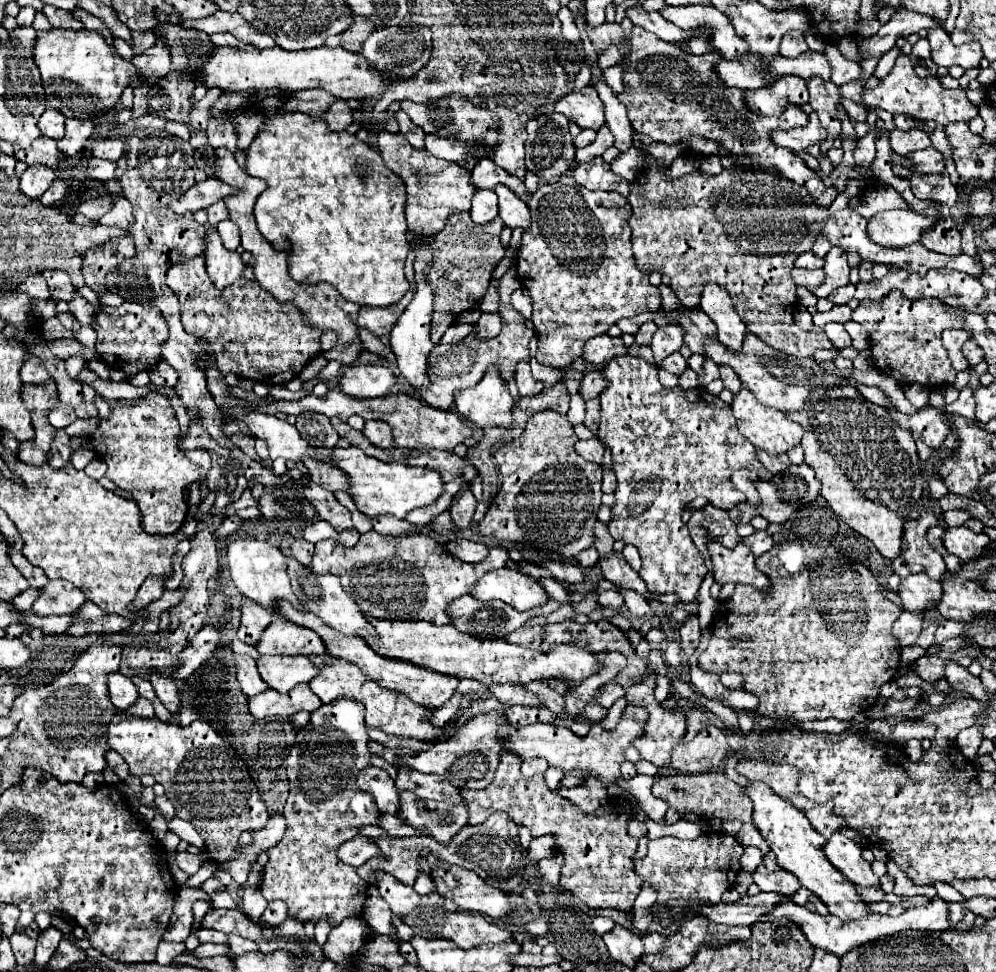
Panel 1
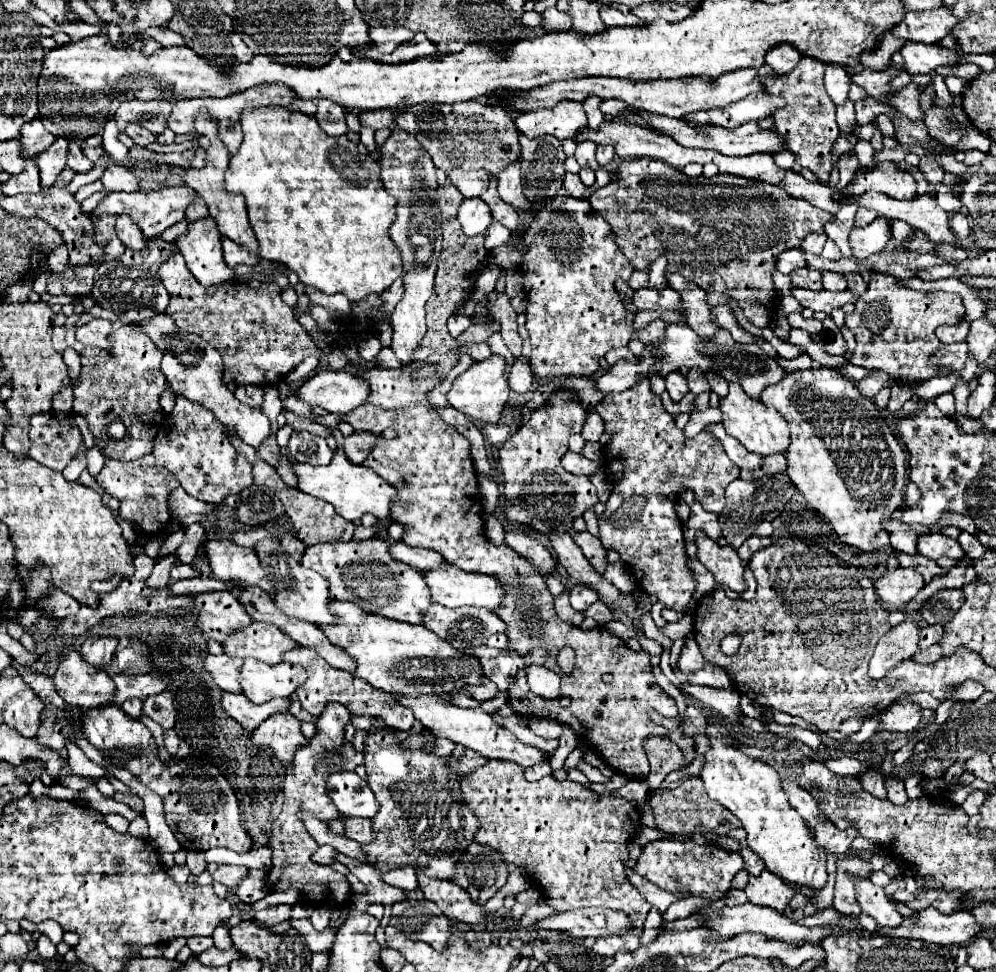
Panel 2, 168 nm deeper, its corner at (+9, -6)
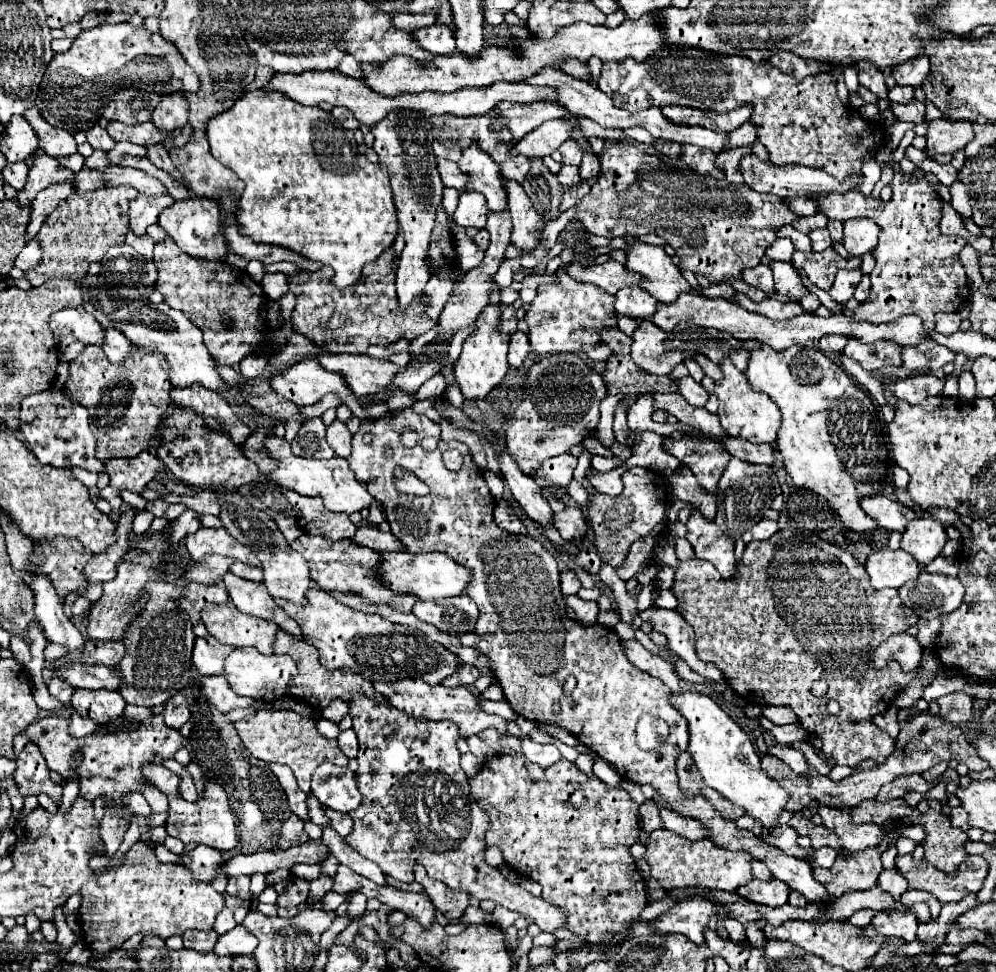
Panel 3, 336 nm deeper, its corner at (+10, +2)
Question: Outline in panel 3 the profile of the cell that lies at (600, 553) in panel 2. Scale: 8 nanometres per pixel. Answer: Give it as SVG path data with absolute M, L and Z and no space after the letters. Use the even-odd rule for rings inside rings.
M567 507L565 511L555 513L555 527L559 529L563 539L583 539L587 533L587 523L583 519L581 509L575 507Z

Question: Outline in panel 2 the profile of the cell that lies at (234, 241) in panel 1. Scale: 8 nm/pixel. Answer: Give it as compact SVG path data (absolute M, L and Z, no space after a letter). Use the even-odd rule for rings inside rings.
M222 237L222 245L224 245L224 261L228 263L228 267L236 265L254 267L258 263L258 257L252 257L244 245L236 245L228 237Z

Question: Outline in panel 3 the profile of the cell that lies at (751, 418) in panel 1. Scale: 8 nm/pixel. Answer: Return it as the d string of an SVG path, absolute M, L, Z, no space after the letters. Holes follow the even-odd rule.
M729 359L721 361L723 381L715 383L715 395L719 399L719 419L723 429L729 433L729 437L743 437L751 443L775 443L777 429L781 425L781 413L777 405L773 405L771 397L765 397L765 393L757 393L749 381L745 381L745 375L735 369L735 365Z

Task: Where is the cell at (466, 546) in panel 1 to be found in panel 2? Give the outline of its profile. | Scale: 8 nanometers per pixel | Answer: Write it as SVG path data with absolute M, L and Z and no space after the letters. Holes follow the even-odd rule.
M396 541L390 545L390 555L398 557L398 561L412 565L416 569L428 569L428 567L438 567L444 565L442 559L434 553L434 551L426 551L426 549L414 549L414 547L406 547L402 541Z

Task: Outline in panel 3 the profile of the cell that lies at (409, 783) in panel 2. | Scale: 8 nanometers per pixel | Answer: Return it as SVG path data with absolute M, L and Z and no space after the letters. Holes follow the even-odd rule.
M353 693L349 699L349 715L353 717L353 729L359 739L359 755L357 755L357 785L363 793L361 805L351 811L353 817L353 833L345 839L349 847L361 853L365 859L377 863L385 875L397 881L413 879L413 865L421 863L429 877L447 883L455 891L465 891L477 899L489 899L497 905L507 907L509 911L517 911L523 917L529 917L541 931L555 933L565 925L565 911L549 905L541 897L533 897L519 885L511 885L495 867L483 861L485 851L485 831L489 829L489 817L479 809L477 801L473 801L469 793L467 775L459 765L459 749L455 741L459 739L459 731L449 721L427 721L407 717L403 711L393 705L379 705L363 693Z

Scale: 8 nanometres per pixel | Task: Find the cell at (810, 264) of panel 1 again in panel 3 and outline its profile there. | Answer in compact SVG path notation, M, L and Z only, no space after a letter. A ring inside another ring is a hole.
M777 239L775 243L771 243L765 251L765 255L773 261L791 261L791 255L795 251L795 245L791 239Z

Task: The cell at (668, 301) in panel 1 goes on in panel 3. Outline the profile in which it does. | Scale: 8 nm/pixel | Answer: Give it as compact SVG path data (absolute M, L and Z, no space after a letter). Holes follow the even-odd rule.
M607 261L603 265L589 265L589 267L579 267L571 265L569 275L577 281L587 281L601 285L607 293L617 293L621 285L639 285L641 277L633 277L633 273L625 273L625 265L617 261Z

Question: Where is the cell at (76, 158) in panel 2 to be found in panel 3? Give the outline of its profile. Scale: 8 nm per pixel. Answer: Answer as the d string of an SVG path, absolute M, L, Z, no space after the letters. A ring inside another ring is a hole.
M31 107L23 113L23 117L31 123L31 127L35 129L35 133L39 135L41 143L39 149L43 149L45 153L53 155L53 157L69 157L73 153L77 153L77 143L73 139L73 135L65 129L55 129L53 125L49 125L41 115L37 107Z

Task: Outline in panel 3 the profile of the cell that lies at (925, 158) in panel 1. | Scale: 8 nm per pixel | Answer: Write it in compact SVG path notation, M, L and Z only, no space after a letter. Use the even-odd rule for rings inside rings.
M749 155L741 159L741 171L745 177L745 183L759 193L773 193L777 197L813 197L815 193L847 193L849 189L855 189L863 183L863 175L859 177L845 177L845 181L837 181L829 177L827 173L821 173L819 169L809 169L803 165L785 165L785 167L775 167L769 163L763 163L759 157Z

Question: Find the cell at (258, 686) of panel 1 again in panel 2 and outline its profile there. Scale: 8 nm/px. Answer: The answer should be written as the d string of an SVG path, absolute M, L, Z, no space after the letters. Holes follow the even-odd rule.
M208 655L204 659L204 669L212 675L214 683L228 693L238 693L238 669L242 667L242 659L234 659L228 655Z

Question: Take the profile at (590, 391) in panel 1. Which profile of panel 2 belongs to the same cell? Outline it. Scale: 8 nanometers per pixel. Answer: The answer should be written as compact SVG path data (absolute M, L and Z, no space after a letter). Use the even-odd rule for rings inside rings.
M668 325L664 341L658 347L646 347L640 355L636 355L636 361L620 359L600 379L596 379L596 385L604 393L620 393L642 381L644 377L666 377L668 373L678 371L680 367L698 367L704 373L712 369L726 381L738 381L742 389L754 397L758 397L758 393L762 393L766 385L772 385L774 381L778 381L778 377L782 377L782 373L786 373L772 357L752 357L748 347L736 343L726 329L716 331L712 337L698 337L698 333L694 333L688 325Z

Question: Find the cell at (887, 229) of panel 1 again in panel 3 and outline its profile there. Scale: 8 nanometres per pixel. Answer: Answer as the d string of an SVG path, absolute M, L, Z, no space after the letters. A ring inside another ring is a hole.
M849 219L843 223L843 247L849 255L865 255L875 249L879 225L871 219Z

